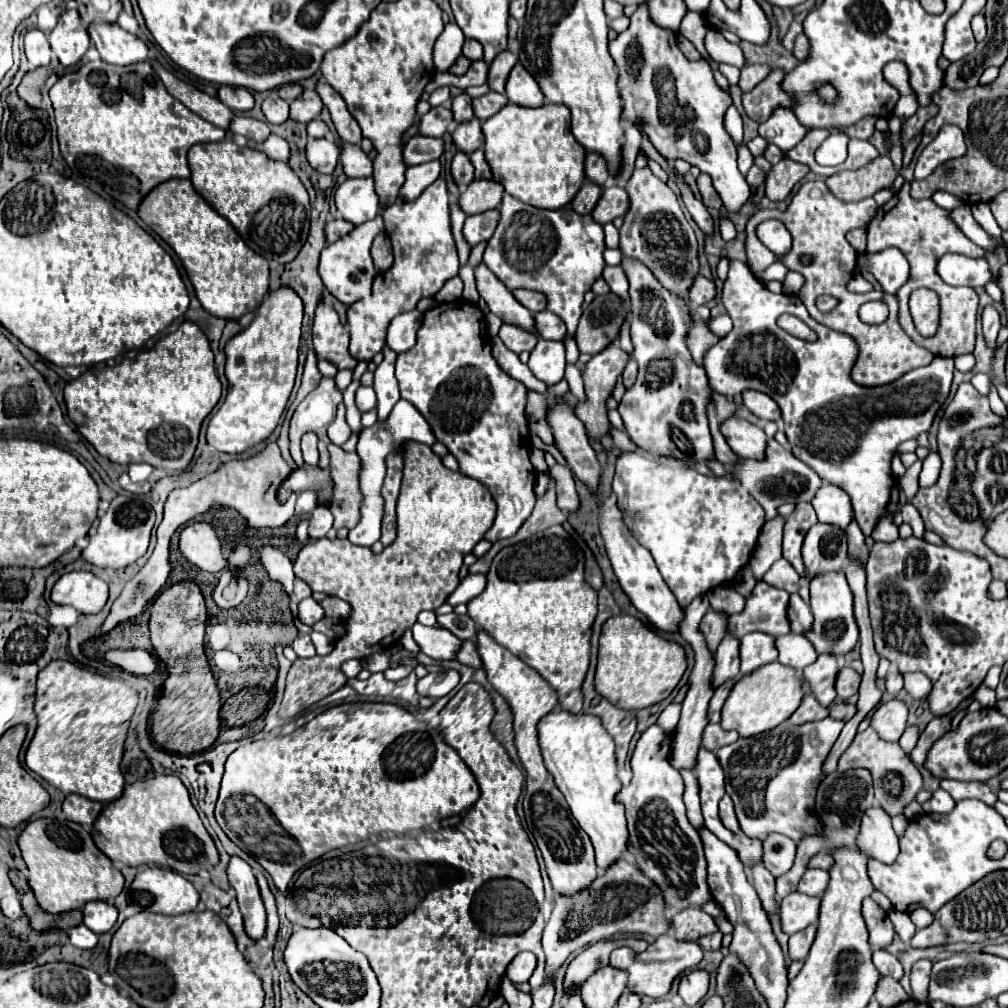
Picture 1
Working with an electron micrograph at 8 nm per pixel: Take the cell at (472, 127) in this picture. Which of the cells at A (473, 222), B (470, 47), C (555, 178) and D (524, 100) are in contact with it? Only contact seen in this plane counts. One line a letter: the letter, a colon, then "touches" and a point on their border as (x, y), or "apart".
A: apart
B: apart
C: touches (482, 134)
D: apart

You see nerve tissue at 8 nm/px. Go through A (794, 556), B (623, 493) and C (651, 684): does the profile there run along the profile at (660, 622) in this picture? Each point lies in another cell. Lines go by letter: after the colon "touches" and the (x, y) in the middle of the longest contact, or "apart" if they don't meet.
A: apart
B: touches (650, 554)
C: touches (657, 631)

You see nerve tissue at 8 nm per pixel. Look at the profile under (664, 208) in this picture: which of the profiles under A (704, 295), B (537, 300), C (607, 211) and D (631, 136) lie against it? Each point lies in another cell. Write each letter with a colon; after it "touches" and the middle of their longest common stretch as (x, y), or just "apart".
A: touches (689, 286)
B: apart
C: touches (629, 200)
D: touches (629, 177)

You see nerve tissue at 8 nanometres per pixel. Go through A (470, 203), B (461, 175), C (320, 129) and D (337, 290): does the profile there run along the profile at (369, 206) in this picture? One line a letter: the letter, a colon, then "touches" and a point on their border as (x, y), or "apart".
A: apart
B: apart
C: apart
D: touches (367, 220)

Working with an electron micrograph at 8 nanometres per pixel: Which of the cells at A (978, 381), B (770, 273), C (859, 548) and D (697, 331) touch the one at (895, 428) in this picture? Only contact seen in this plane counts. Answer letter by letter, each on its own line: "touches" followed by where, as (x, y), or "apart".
A: apart
B: touches (759, 279)
C: touches (859, 527)
D: touches (706, 351)

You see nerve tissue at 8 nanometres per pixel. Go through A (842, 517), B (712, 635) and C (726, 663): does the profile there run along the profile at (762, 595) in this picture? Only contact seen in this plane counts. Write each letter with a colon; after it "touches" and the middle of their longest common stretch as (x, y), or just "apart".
A: apart
B: touches (724, 627)
C: touches (732, 637)

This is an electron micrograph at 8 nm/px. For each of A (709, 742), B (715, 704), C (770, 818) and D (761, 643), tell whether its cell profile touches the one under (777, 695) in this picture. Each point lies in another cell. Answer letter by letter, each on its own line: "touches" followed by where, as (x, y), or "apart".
A: touches (730, 729)
B: touches (725, 700)
C: touches (763, 730)
D: touches (758, 666)

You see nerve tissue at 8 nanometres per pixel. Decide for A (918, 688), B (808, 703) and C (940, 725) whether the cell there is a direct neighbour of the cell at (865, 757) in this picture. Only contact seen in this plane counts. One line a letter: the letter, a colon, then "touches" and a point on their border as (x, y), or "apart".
A: apart
B: apart
C: touches (913, 762)

